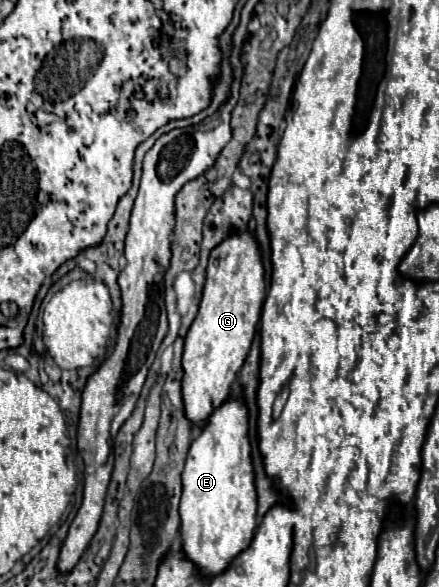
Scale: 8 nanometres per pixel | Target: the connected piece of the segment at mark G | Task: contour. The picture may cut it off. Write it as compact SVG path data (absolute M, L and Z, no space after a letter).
M248 232L230 234L216 246L210 252L206 274L200 310L186 334L182 354L184 412L196 428L204 428L210 414L228 400L254 340L266 296L260 250Z

